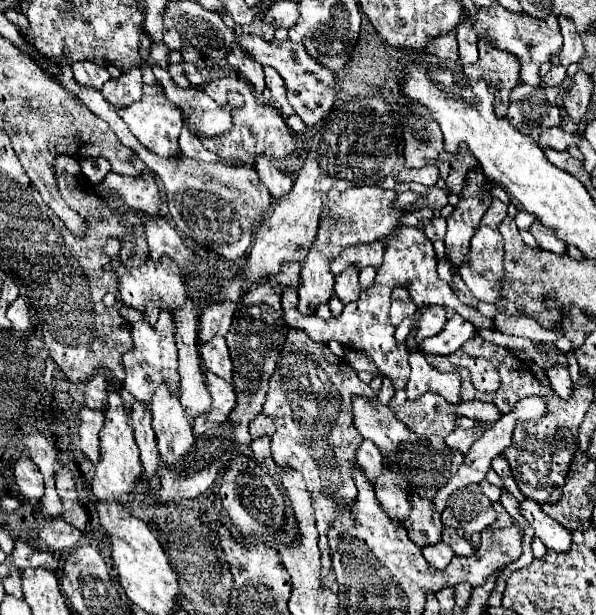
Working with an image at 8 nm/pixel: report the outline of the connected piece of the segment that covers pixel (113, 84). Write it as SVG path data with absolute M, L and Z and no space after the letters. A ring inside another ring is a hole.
M131 69L130 72L123 73L119 79L109 79L103 85L101 95L111 107L125 109L143 97L141 87L143 87L141 70Z

